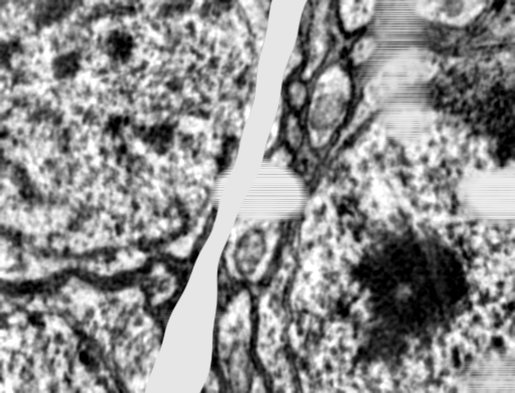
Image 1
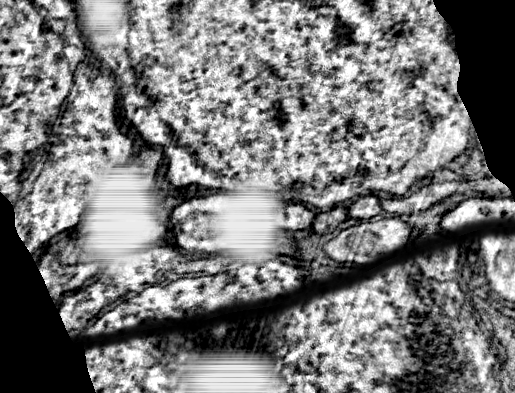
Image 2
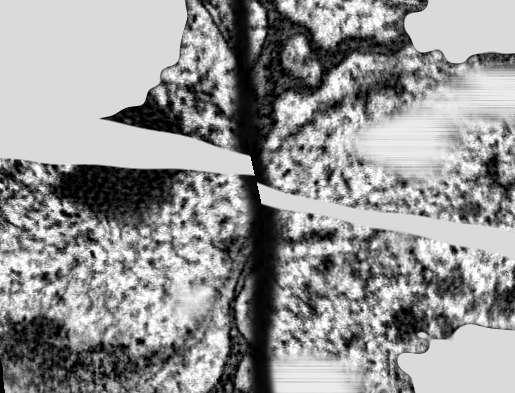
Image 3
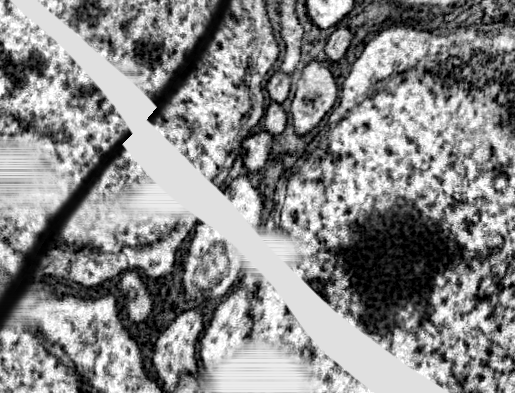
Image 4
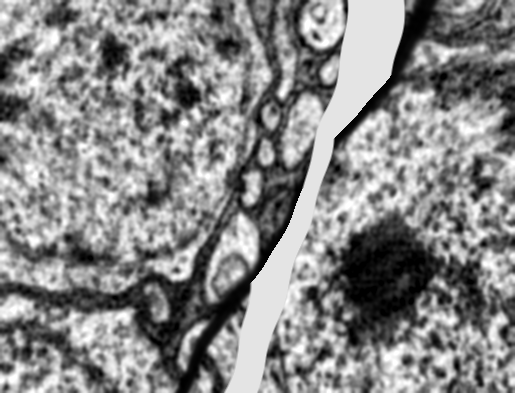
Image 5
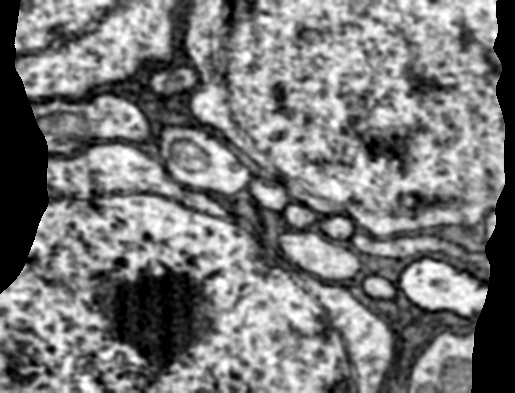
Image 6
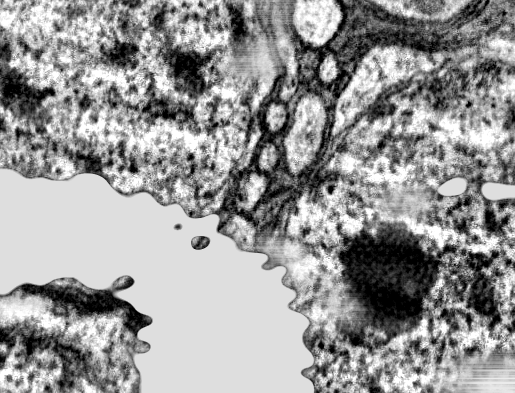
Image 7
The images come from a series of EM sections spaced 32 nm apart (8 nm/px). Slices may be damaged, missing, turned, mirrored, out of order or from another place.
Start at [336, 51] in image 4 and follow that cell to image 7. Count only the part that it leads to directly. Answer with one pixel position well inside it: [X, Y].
[328, 73]

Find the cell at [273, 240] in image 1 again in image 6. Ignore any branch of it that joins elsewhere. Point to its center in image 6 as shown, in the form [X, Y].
[223, 174]

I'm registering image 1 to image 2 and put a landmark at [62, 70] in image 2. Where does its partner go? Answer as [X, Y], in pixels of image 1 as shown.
[45, 322]

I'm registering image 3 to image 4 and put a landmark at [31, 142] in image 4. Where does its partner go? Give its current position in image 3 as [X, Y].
[490, 197]

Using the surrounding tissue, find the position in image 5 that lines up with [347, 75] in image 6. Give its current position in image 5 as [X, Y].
[117, 129]

